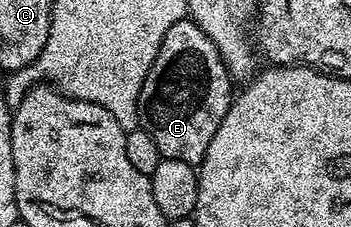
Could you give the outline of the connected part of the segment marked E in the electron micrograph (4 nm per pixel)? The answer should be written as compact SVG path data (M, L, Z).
M186 17L171 25L171 29L157 47L157 56L147 77L141 82L140 126L147 133L151 133L151 137L155 137L155 145L159 145L162 159L187 161L199 165L223 117L227 117L227 109L232 105L234 98L235 83L229 78L229 70L225 68L219 49L215 49L211 37L207 37L207 33L203 33L203 29L199 29L197 23Z

